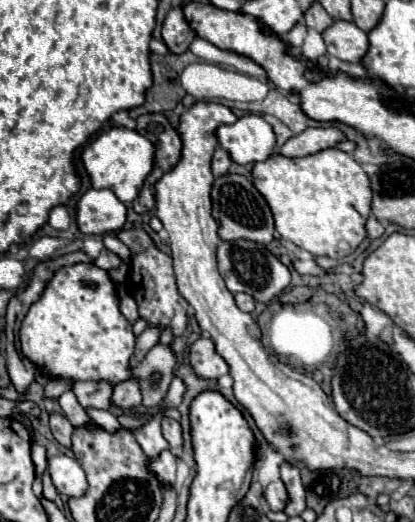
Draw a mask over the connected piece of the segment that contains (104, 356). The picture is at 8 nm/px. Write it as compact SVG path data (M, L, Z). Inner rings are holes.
M83 262L59 268L53 274L41 298L29 308L27 316L23 318L19 340L23 356L51 378L69 378L73 382L109 382L111 386L117 386L129 378L137 378L141 384L143 406L147 410L157 408L163 402L177 362L169 344L157 344L147 352L145 360L139 366L129 366L129 358L135 352L133 324L119 310L119 298L109 274L95 264ZM153 370L161 374L157 388L151 388L149 380Z

